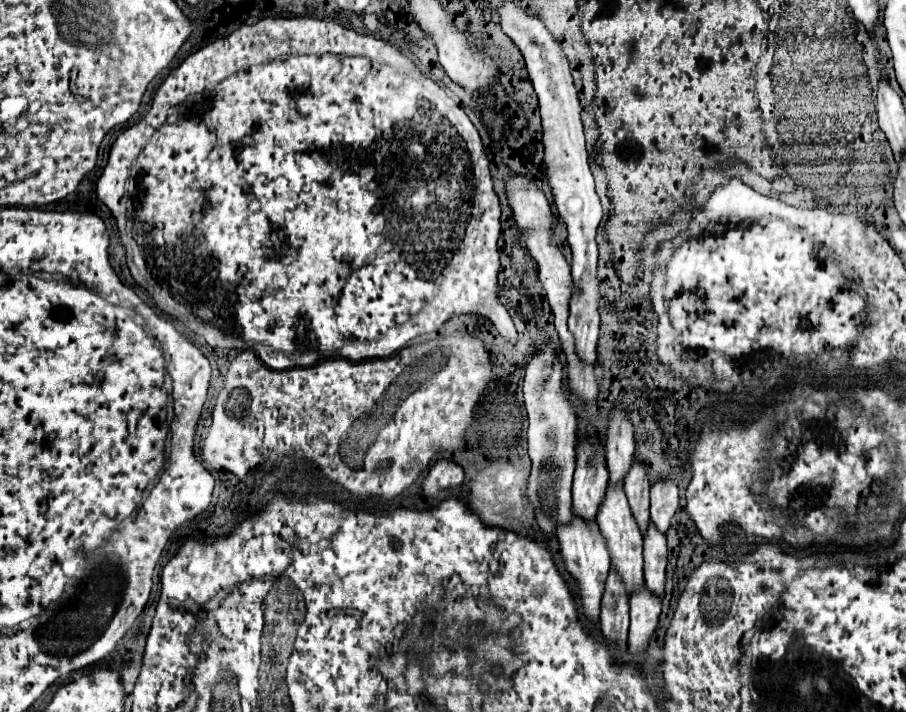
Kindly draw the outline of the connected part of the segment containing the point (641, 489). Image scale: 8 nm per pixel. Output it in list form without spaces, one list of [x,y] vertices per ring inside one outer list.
[[[634,462],[632,472],[628,472],[628,480],[624,482],[624,492],[626,492],[626,498],[628,498],[630,510],[632,510],[634,518],[636,518],[636,524],[638,524],[642,536],[646,536],[648,522],[650,522],[650,514],[648,514],[650,482],[646,478],[646,472],[644,472],[642,464]]]

